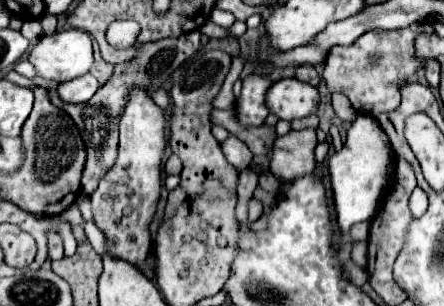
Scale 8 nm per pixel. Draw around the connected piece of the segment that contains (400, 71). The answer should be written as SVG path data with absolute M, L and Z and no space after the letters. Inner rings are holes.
M415 22L399 30L371 30L357 38L351 46L335 46L323 66L323 80L327 90L331 94L345 94L357 112L371 118L393 112L401 100L399 88L407 84L417 70L425 68L427 62L415 56L415 38L419 34L423 34L421 22Z

